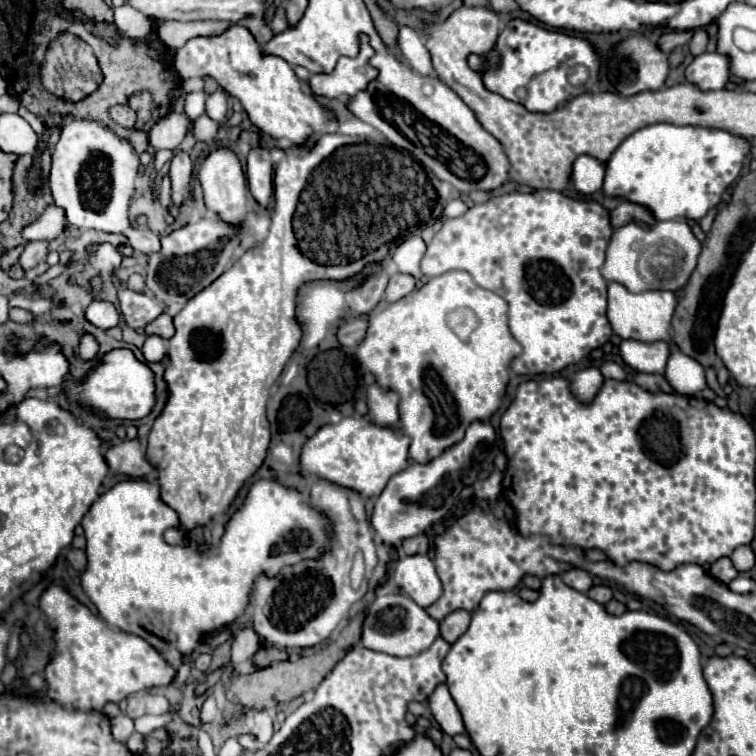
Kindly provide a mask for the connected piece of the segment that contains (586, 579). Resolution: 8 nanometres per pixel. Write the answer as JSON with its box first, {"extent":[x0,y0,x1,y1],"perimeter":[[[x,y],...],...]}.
{"extent":[560,569,592,593],"perimeter":[[[570,569],[570,571],[562,573],[560,577],[566,585],[570,585],[572,589],[576,589],[580,593],[588,593],[590,587],[592,587],[592,577],[582,569]]]}

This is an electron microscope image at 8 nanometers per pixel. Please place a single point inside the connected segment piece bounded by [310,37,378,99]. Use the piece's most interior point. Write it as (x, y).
(352, 74)

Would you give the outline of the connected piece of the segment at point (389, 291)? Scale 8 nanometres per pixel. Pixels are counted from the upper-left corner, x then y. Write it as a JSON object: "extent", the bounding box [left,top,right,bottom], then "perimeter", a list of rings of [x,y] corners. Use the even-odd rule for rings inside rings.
{"extent":[386,273,416,303],"perimeter":[[[396,273],[396,275],[390,277],[390,283],[386,287],[386,301],[388,303],[394,303],[394,301],[406,297],[414,289],[416,289],[416,279],[412,275]]]}

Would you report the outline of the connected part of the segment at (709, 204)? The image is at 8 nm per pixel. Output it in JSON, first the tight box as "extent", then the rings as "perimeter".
{"extent":[602,123,750,221],"perimeter":[[[654,123],[638,129],[618,145],[618,149],[612,153],[612,157],[606,163],[606,179],[602,189],[606,195],[612,197],[620,195],[628,201],[646,205],[658,221],[668,221],[678,217],[698,221],[720,203],[720,197],[726,191],[726,187],[740,175],[748,153],[750,153],[750,141],[746,137],[726,133],[724,129]]]}

